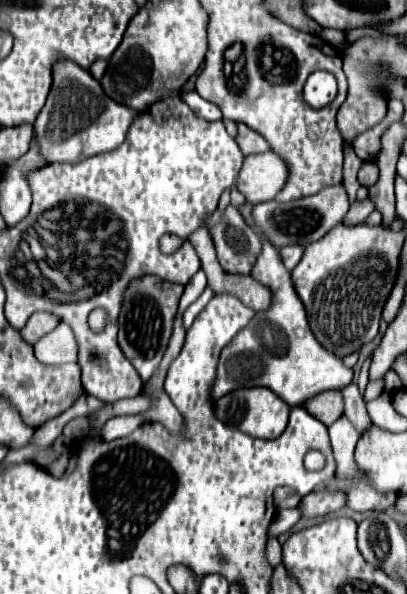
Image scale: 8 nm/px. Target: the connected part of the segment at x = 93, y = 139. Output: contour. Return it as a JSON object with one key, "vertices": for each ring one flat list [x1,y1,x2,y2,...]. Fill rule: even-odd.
{"vertices":[[63,58,53,66,51,92,33,122,33,138,39,142,39,154,43,154,47,162,79,162,115,150,125,140,135,114,135,110,107,98,89,70]]}

